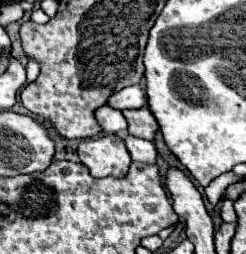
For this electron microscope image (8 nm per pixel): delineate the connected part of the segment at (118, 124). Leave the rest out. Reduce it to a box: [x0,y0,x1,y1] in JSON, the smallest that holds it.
[95,106,127,134]

